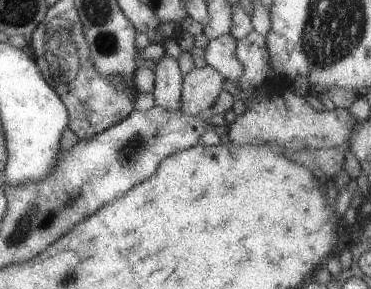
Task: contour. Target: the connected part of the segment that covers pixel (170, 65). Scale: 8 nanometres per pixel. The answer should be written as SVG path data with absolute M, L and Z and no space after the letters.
M165 54L156 62L156 68L153 93L156 105L169 113L180 111L184 75L177 59Z

